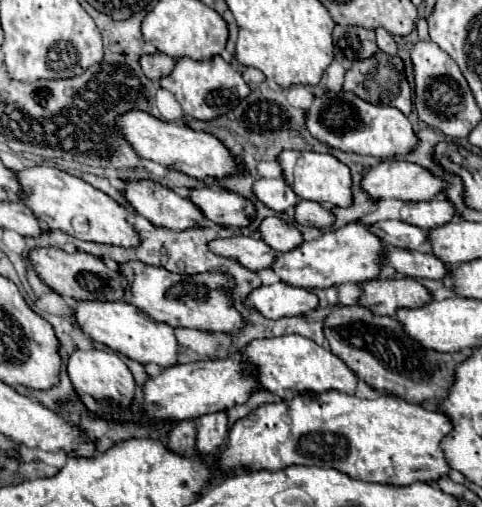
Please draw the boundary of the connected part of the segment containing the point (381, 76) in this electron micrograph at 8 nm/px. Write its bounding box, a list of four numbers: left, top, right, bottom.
[343,51,413,115]

